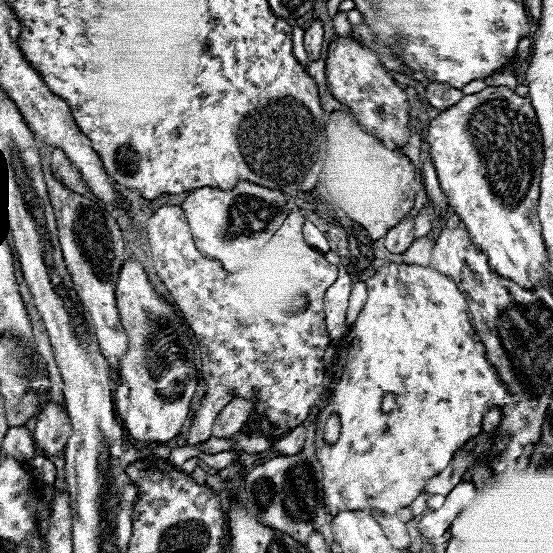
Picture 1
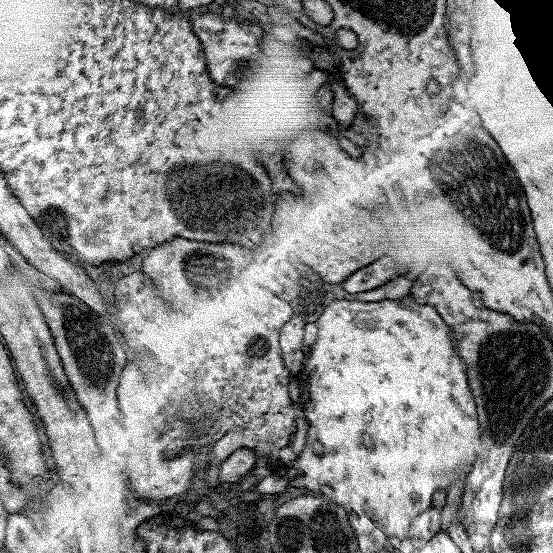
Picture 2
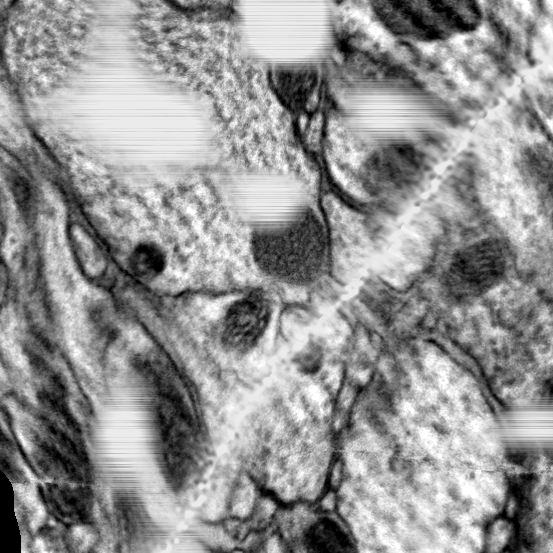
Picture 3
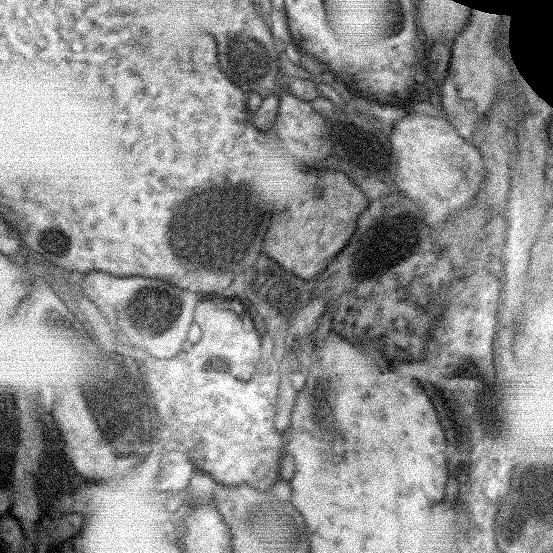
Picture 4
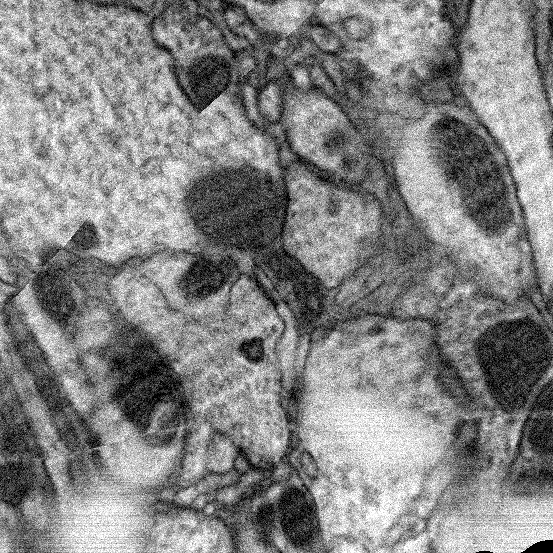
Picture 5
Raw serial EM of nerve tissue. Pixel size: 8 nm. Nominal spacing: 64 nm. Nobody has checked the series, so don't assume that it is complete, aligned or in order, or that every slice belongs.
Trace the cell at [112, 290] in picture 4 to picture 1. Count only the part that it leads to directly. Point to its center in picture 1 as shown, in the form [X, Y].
[228, 226]

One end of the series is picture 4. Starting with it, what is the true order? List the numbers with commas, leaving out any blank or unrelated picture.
4, 3, 5, 1, 2

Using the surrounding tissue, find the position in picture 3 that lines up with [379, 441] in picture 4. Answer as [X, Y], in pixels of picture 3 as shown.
[435, 453]

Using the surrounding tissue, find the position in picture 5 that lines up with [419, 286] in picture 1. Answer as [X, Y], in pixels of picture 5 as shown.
[369, 335]

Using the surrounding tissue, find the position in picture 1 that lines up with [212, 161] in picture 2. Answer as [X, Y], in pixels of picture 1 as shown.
[275, 92]

